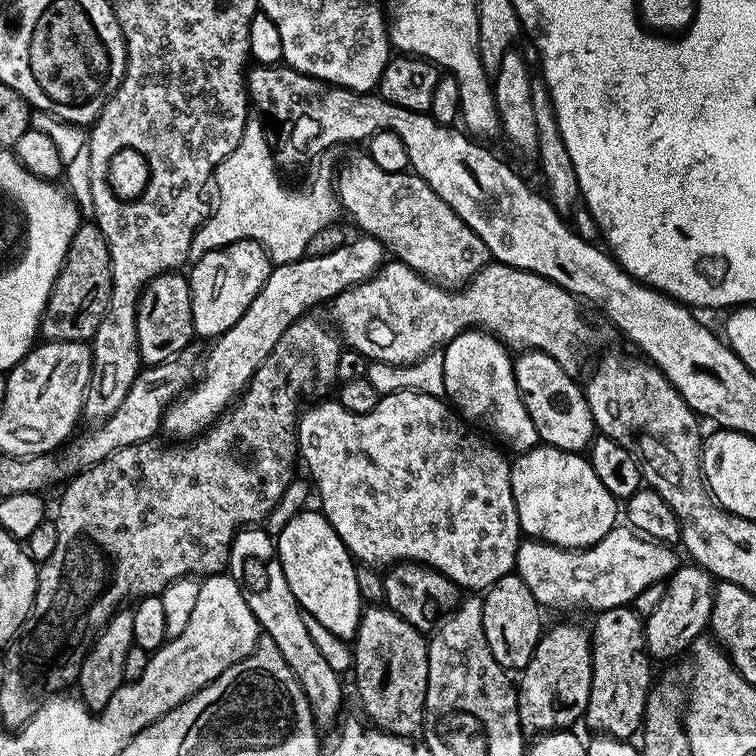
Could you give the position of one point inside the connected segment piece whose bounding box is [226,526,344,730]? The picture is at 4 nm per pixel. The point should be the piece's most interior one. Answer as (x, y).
(253, 562)

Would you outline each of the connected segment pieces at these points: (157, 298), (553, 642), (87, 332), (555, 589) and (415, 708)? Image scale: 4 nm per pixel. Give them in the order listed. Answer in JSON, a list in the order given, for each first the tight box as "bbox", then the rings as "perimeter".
[{"bbox":[136,271,194,365],"perimeter":[[[179,271],[164,272],[144,287],[140,301],[136,304],[136,329],[140,359],[145,365],[165,364],[167,360],[177,359],[183,353],[180,351],[194,340],[192,291],[187,275]]]},{"bbox":[516,624,592,734],"perimeter":[[[556,624],[549,632],[547,629],[536,643],[530,662],[522,669],[519,676],[516,701],[520,726],[525,733],[547,734],[553,730],[564,730],[572,726],[575,720],[579,721],[583,717],[592,689],[592,642],[589,633],[585,629],[583,632],[576,624]]]},{"bbox":[39,222,112,342],"perimeter":[[[94,222],[81,223],[66,250],[64,264],[48,295],[48,305],[40,319],[39,335],[45,341],[88,342],[98,330],[112,293],[110,246]]]},{"bbox":[514,526,678,610],"perimeter":[[[617,526],[608,531],[606,538],[579,550],[557,548],[535,538],[525,539],[516,551],[514,572],[530,586],[530,594],[545,609],[580,608],[583,604],[591,610],[623,608],[651,584],[667,581],[678,567],[676,551],[659,540],[637,534],[631,527]]]},{"bbox":[354,606,429,738],"perimeter":[[[387,606],[363,609],[354,637],[354,673],[363,715],[375,727],[395,736],[416,738],[424,731],[424,703],[428,685],[429,637]]]}]

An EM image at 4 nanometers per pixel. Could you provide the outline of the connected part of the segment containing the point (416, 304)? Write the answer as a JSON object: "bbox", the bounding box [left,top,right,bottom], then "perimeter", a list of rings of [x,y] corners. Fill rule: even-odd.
{"bbox":[330,258,602,374],"perimeter":[[[396,258],[385,263],[379,272],[368,279],[361,280],[359,284],[354,284],[333,296],[330,307],[333,320],[331,323],[351,351],[360,352],[369,362],[397,366],[414,364],[423,360],[425,356],[433,355],[460,332],[483,330],[493,333],[496,339],[505,345],[512,346],[512,343],[516,343],[521,344],[519,347],[524,350],[545,352],[550,358],[554,358],[554,362],[558,362],[558,366],[562,366],[562,370],[576,374],[580,368],[580,360],[576,357],[576,343],[579,340],[584,344],[590,343],[592,332],[598,331],[600,324],[602,325],[601,317],[591,311],[580,316],[581,301],[562,290],[562,286],[533,272],[499,262],[488,263],[478,270],[465,286],[449,290],[422,273],[415,272]]]}

